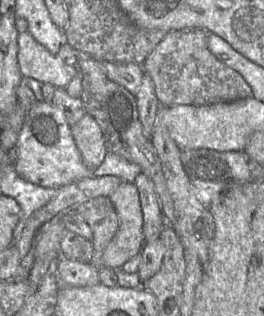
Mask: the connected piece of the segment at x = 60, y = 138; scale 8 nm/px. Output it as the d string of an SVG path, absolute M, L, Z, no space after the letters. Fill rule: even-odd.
M36 101L25 116L16 142L16 173L26 181L45 188L60 189L92 175L82 161L63 112L54 104Z

